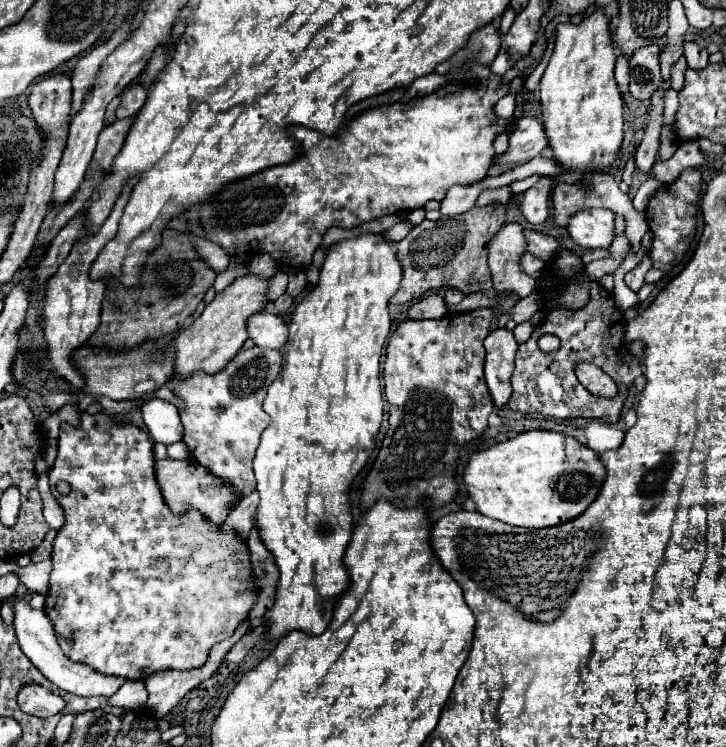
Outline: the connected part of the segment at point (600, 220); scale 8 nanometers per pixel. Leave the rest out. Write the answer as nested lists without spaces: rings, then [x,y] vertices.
[[[584,210],[568,224],[572,240],[586,250],[608,250],[614,240],[614,214],[608,210]]]

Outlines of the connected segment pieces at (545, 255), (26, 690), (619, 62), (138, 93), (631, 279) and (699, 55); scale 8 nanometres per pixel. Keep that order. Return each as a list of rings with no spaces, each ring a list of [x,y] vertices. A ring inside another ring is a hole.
[[[524,230],[524,236],[526,236],[526,250],[530,254],[538,256],[540,260],[548,262],[556,254],[556,248],[558,248],[556,238],[540,234],[540,232],[534,232],[534,230]]]
[[[24,684],[18,692],[18,706],[22,712],[38,716],[38,718],[50,718],[66,706],[66,702],[58,696],[52,694],[48,688],[40,684]]]
[[[624,54],[616,58],[616,82],[620,92],[628,92],[628,58]]]
[[[134,84],[134,88],[130,88],[130,90],[124,90],[122,102],[116,108],[116,118],[126,118],[126,116],[136,114],[144,106],[146,96],[148,94],[144,90],[138,90],[138,84]]]
[[[646,254],[646,256],[642,258],[642,262],[640,262],[636,268],[632,268],[632,270],[624,276],[626,286],[628,286],[630,290],[638,292],[638,290],[642,288],[642,284],[644,284],[644,274],[646,274],[650,268],[652,268],[652,264],[650,264],[650,256]]]
[[[696,42],[684,44],[684,56],[686,56],[690,68],[702,68],[704,64],[708,64],[708,50]]]

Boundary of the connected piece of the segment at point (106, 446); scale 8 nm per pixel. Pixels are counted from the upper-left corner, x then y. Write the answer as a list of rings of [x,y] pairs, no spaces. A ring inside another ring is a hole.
[[[80,414],[80,424],[72,426],[68,422],[60,424],[60,436],[58,436],[58,456],[54,462],[54,468],[50,470],[50,488],[58,504],[64,508],[64,526],[58,530],[54,538],[54,552],[52,552],[52,576],[50,576],[50,590],[48,590],[48,618],[54,624],[58,644],[62,652],[78,660],[82,664],[92,666],[94,670],[102,674],[112,674],[112,676],[122,676],[128,680],[146,680],[154,672],[160,670],[190,670],[190,668],[200,668],[204,666],[210,650],[214,644],[222,642],[224,638],[232,636],[234,630],[244,622],[258,602],[258,588],[252,576],[252,564],[250,564],[250,552],[246,542],[240,538],[238,532],[226,530],[222,532],[216,524],[212,524],[206,516],[202,516],[196,508],[188,508],[188,512],[174,514],[166,502],[162,500],[160,486],[156,482],[152,462],[154,454],[148,450],[152,446],[152,440],[136,426],[124,424],[124,422],[112,422],[110,416],[106,414]],[[66,480],[70,484],[70,494],[62,496],[56,492],[56,482]]]

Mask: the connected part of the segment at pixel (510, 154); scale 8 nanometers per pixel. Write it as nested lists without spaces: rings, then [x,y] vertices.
[[[518,118],[512,124],[512,132],[508,134],[508,138],[510,138],[508,150],[504,154],[494,156],[492,164],[504,166],[504,164],[528,162],[534,156],[538,156],[546,146],[540,118]]]

